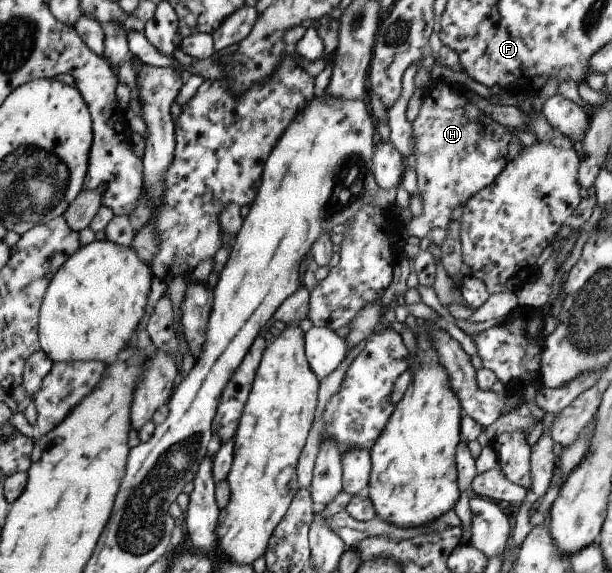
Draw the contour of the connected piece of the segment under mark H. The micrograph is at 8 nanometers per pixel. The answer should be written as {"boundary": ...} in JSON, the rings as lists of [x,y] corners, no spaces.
{"boundary":[[[438,79],[423,90],[420,113],[411,125],[416,140],[415,173],[424,211],[406,226],[409,236],[420,240],[431,230],[446,229],[456,207],[494,183],[508,163],[508,145],[513,135],[510,128],[496,123],[470,103],[466,97],[470,90],[463,83]]]}

